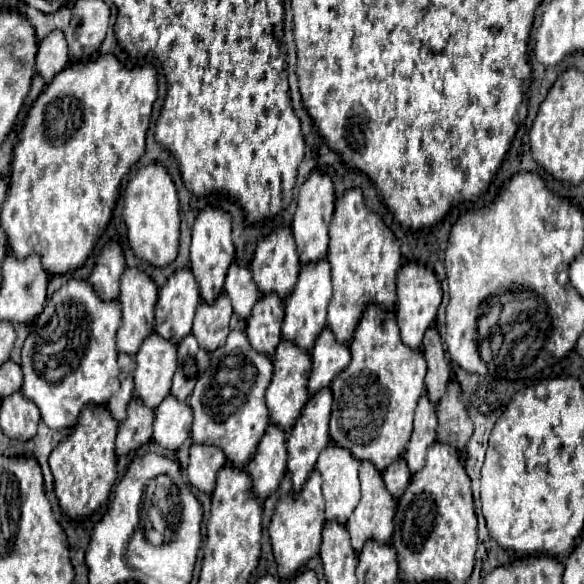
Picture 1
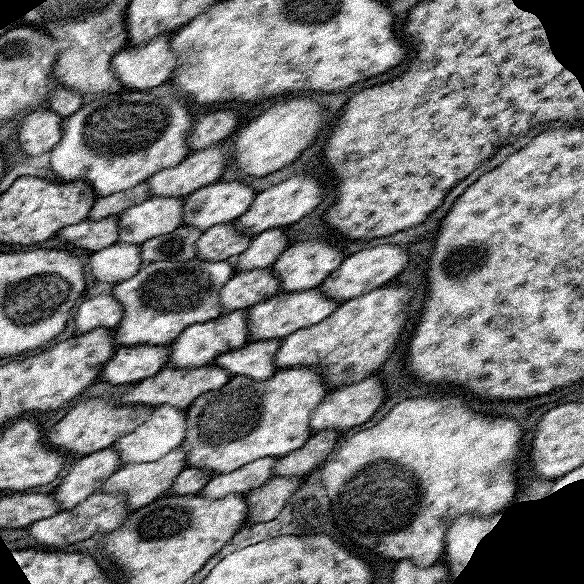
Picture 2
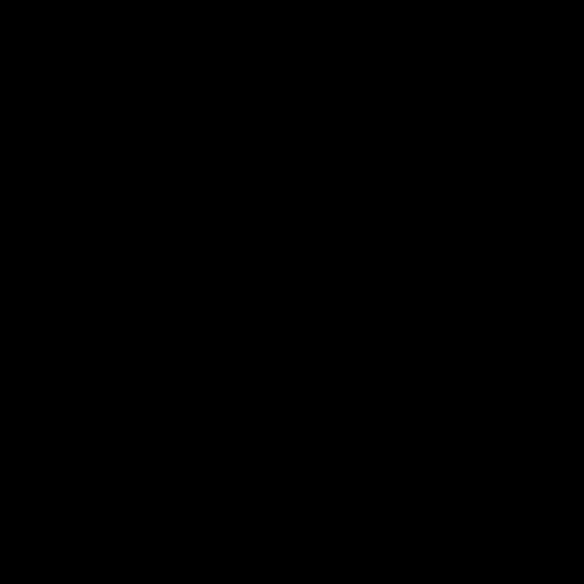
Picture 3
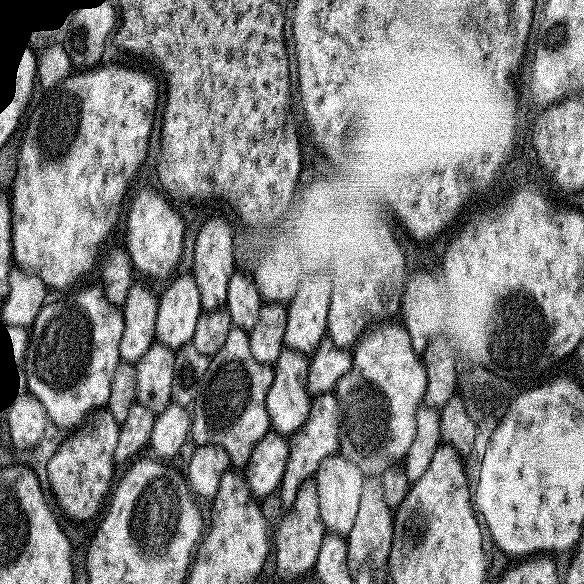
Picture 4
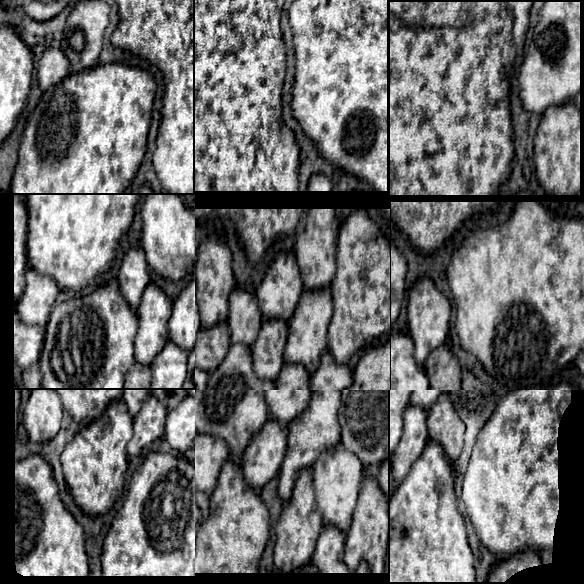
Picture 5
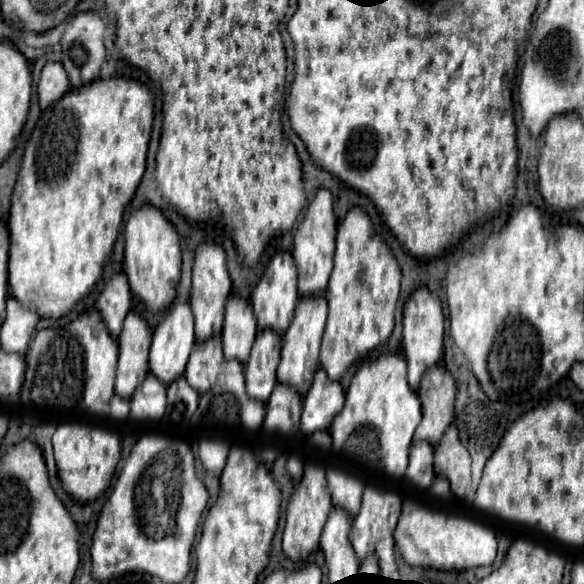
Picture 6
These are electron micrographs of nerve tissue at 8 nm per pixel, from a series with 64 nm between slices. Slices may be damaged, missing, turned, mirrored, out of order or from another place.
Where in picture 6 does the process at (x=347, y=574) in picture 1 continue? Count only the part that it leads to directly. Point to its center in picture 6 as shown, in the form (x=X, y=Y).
(x=343, y=571)

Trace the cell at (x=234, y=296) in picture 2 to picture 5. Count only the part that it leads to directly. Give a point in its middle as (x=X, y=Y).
(x=267, y=353)

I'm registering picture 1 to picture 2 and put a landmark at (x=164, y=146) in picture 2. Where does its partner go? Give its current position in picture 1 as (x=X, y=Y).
(x=100, y=321)

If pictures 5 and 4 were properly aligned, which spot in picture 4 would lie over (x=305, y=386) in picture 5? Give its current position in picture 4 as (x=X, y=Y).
(x=305, y=372)

